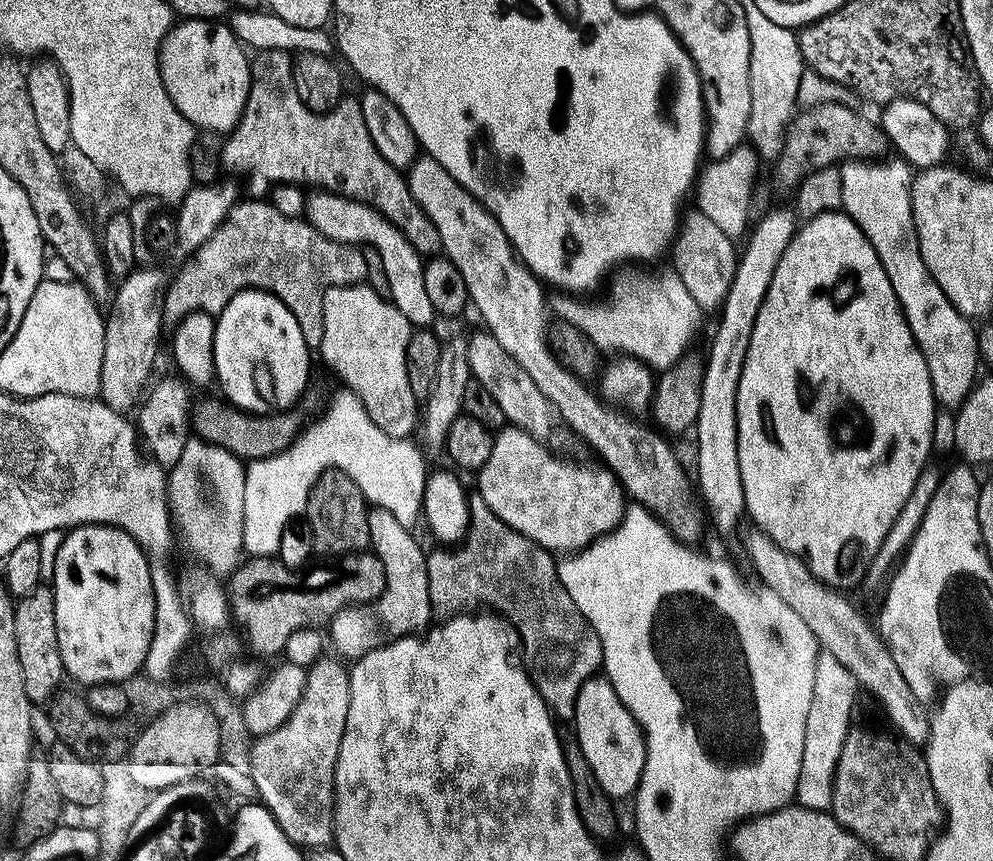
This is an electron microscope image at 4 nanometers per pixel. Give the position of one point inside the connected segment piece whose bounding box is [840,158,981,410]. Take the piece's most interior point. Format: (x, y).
(878, 197)

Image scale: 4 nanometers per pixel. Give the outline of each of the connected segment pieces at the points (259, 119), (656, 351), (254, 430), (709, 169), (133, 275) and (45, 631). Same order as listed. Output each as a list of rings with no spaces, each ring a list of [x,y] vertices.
[[[274,50],[256,52],[251,57],[252,81],[246,106],[238,123],[222,140],[220,162],[223,171],[244,176],[248,183],[247,195],[252,198],[267,197],[278,184],[298,184],[312,190],[335,192],[347,199],[368,204],[401,231],[420,256],[439,257],[442,252],[442,237],[438,235],[438,229],[434,227],[434,222],[430,222],[430,218],[426,218],[414,194],[410,194],[405,173],[390,166],[390,162],[386,162],[386,158],[378,154],[378,146],[374,146],[374,138],[370,138],[370,130],[366,130],[366,122],[362,119],[359,99],[345,98],[333,112],[312,112],[302,102],[291,71],[279,72],[276,60],[278,53]]]
[[[621,267],[607,281],[608,297],[601,304],[587,304],[587,299],[560,294],[553,304],[551,301],[550,308],[563,323],[578,326],[600,347],[601,353],[623,354],[653,370],[667,370],[689,355],[688,347],[700,328],[702,313],[675,270],[643,272],[640,268],[643,267]]]
[[[312,386],[300,397],[298,406],[267,414],[245,412],[244,409],[229,404],[223,398],[200,400],[197,404],[195,401],[190,408],[190,428],[199,439],[204,440],[207,444],[233,452],[245,462],[261,460],[270,458],[274,454],[282,454],[282,450],[289,448],[296,437],[304,431],[310,418],[315,417],[321,411],[325,400],[326,396]]]
[[[749,143],[739,144],[726,158],[709,161],[699,172],[694,190],[697,209],[706,214],[716,226],[721,227],[726,237],[739,241],[749,229],[750,208],[756,192],[754,184],[761,161]]]
[[[140,266],[123,277],[104,316],[104,353],[98,396],[106,406],[121,414],[127,413],[127,408],[137,407],[149,383],[148,375],[156,364],[156,355],[160,352],[160,320],[166,276],[164,280],[163,270],[156,267]]]
[[[51,587],[35,588],[30,594],[16,600],[14,638],[18,645],[18,666],[22,666],[22,686],[26,686],[28,699],[36,706],[51,701],[61,687],[60,679],[66,676],[62,654],[58,650],[58,622],[54,618]]]

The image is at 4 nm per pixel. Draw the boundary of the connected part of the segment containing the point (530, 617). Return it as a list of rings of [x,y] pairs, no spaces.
[[[469,495],[468,498],[468,533],[455,546],[440,546],[437,552],[429,551],[426,562],[426,578],[430,586],[430,606],[433,617],[443,622],[456,616],[475,613],[477,610],[491,610],[507,620],[520,635],[522,660],[526,671],[532,677],[538,694],[546,702],[548,711],[560,722],[568,722],[576,715],[578,690],[592,676],[601,671],[604,663],[602,642],[598,634],[586,622],[586,618],[574,606],[574,598],[562,586],[558,578],[557,557],[538,546],[526,534],[518,534],[490,506],[486,506],[483,496]]]

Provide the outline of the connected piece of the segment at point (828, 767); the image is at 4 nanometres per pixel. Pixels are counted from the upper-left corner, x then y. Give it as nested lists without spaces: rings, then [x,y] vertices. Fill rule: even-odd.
[[[821,651],[816,660],[814,698],[810,702],[810,714],[806,718],[806,742],[796,787],[796,800],[801,808],[823,812],[832,807],[834,770],[842,754],[842,742],[850,727],[848,719],[852,716],[856,692],[858,693],[858,688],[850,670],[846,670],[846,666],[842,666],[842,662],[834,658],[834,654]]]

